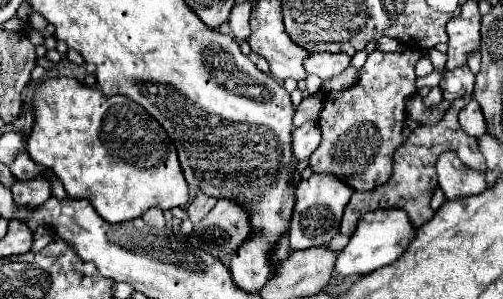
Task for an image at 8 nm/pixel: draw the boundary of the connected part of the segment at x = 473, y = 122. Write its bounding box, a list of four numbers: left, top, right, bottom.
[459,100,487,136]

